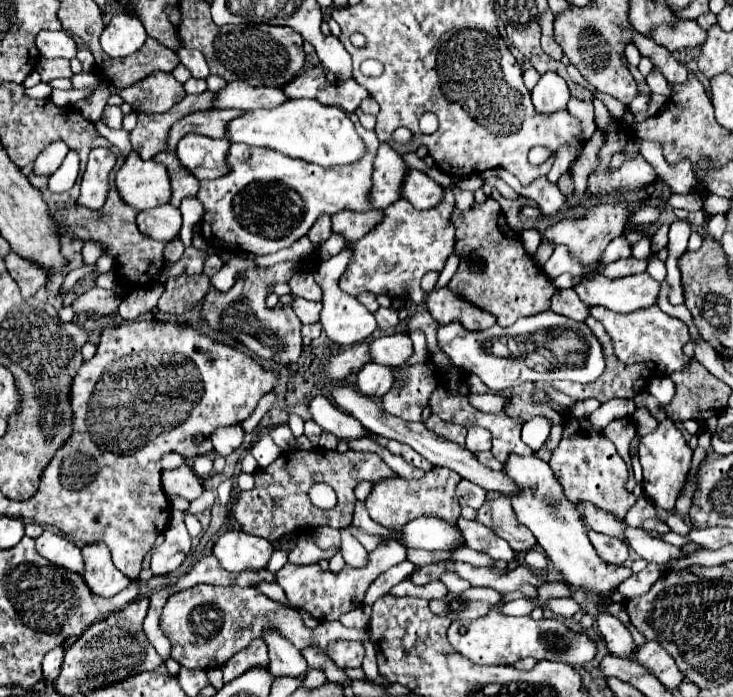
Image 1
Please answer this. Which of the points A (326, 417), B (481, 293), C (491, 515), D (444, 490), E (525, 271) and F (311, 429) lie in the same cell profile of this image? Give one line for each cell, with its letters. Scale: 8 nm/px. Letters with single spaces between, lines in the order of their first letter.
A
B E
C
D
F

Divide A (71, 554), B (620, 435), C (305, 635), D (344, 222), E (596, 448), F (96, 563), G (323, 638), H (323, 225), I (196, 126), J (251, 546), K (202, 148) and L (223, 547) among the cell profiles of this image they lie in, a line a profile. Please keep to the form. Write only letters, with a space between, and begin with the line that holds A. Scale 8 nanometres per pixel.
A
B
C G
D
E
F
H
I
J L
K

